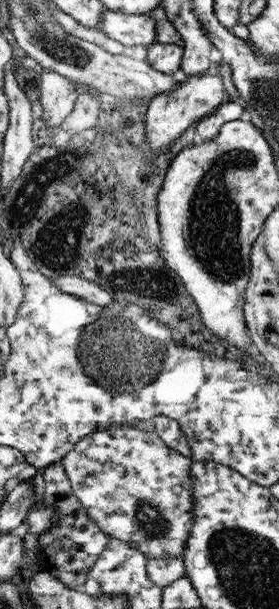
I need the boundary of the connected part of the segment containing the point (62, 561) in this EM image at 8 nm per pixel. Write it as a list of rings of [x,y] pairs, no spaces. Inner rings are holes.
[[[61,461],[45,467],[43,476],[45,481],[43,502],[55,507],[61,515],[58,515],[58,520],[54,522],[54,528],[42,532],[40,536],[38,568],[52,573],[69,588],[78,590],[85,584],[90,568],[105,550],[111,537],[92,520],[80,500],[73,494],[69,477]]]

